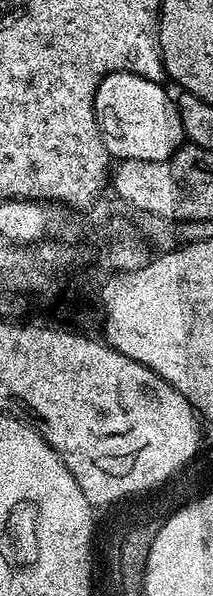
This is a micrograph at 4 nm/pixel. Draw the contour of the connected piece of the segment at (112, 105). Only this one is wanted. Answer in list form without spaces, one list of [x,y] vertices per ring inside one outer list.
[[[114,72],[106,76],[97,86],[95,95],[95,121],[99,123],[99,133],[107,151],[119,160],[148,160],[157,162],[169,158],[184,143],[183,127],[176,101],[171,100],[164,85],[158,80],[141,78],[132,72]]]

